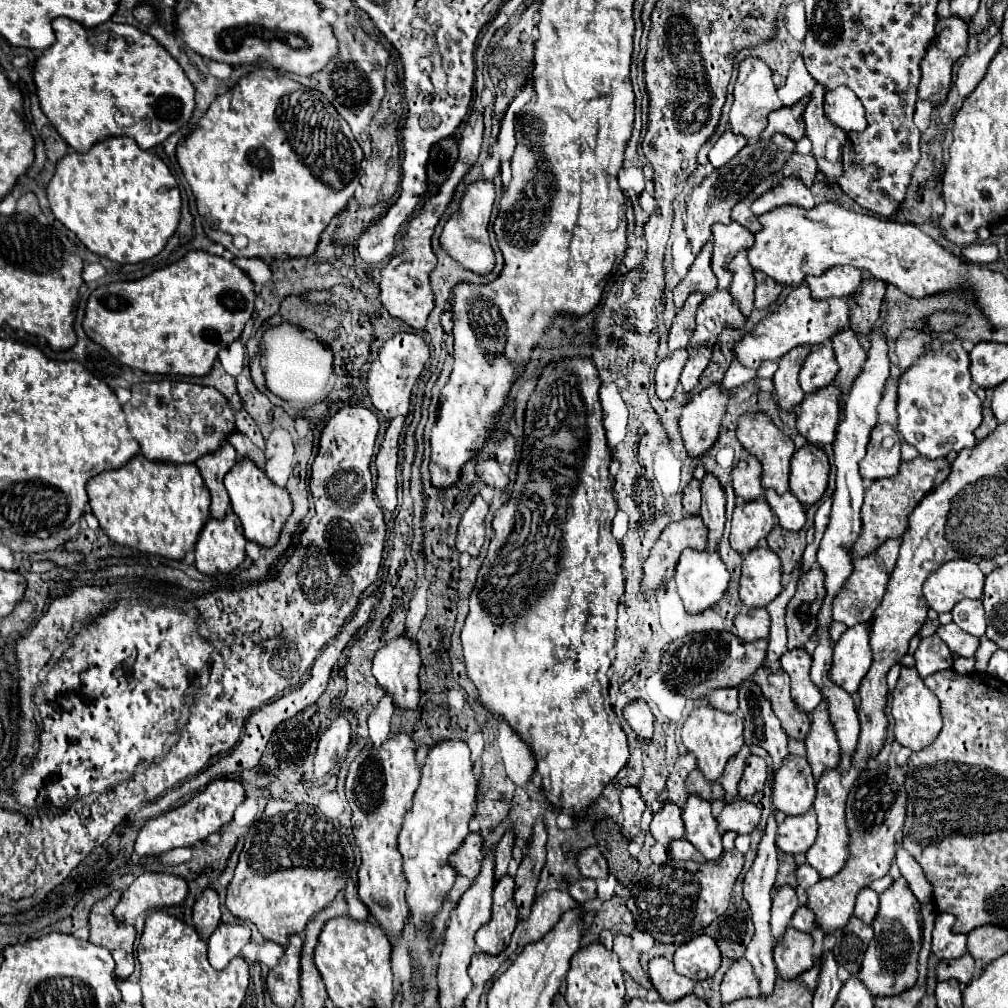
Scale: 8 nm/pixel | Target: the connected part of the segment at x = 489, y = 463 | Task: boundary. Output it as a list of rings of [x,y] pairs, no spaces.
[[[481,459],[481,461],[475,461],[475,473],[491,487],[495,489],[505,489],[509,479],[507,475],[501,471],[499,463],[495,459]]]

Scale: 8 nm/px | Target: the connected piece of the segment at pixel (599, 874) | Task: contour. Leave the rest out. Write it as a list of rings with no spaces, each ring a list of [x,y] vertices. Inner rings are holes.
[[[587,847],[577,853],[577,867],[583,877],[607,879],[607,861],[597,847]]]

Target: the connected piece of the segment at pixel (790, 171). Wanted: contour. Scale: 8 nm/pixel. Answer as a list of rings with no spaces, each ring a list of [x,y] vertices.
[[[795,153],[795,155],[785,163],[785,167],[781,169],[779,177],[795,175],[795,177],[803,179],[803,183],[805,183],[807,187],[811,187],[811,185],[813,185],[813,179],[815,179],[815,173],[817,173],[817,163],[815,163],[813,155],[811,155],[811,153],[809,153],[809,155],[797,155],[797,153]]]

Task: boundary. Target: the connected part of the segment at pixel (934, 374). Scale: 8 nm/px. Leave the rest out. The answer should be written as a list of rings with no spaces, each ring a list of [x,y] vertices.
[[[961,341],[943,343],[939,351],[923,351],[915,363],[903,371],[897,389],[897,431],[923,457],[937,459],[949,451],[975,447],[973,431],[981,423],[981,401],[973,391],[969,375],[969,353]]]

